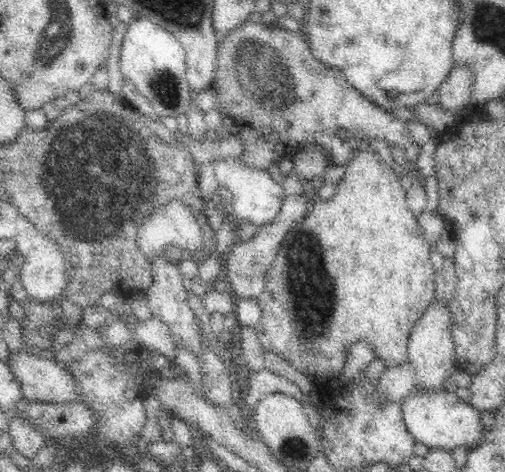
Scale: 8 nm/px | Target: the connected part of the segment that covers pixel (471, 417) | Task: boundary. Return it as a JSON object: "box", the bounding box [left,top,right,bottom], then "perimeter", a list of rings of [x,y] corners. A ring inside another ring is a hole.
{"box":[402,386,487,452],"perimeter":[[[414,386],[407,402],[402,406],[403,418],[409,433],[416,442],[429,446],[432,450],[453,452],[453,450],[467,450],[477,448],[483,442],[487,428],[483,425],[482,412],[473,408],[469,403],[460,399],[455,390],[441,390],[441,392],[421,392]]]}

